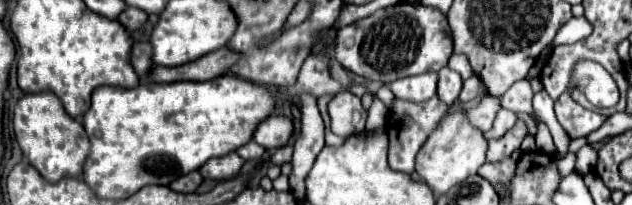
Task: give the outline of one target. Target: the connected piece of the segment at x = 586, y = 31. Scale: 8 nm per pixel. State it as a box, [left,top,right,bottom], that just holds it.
[555,17,593,45]

